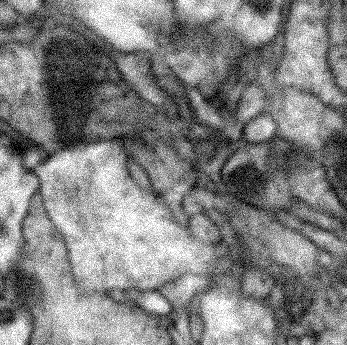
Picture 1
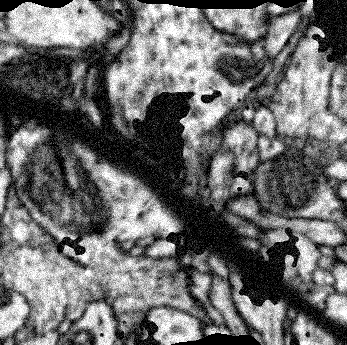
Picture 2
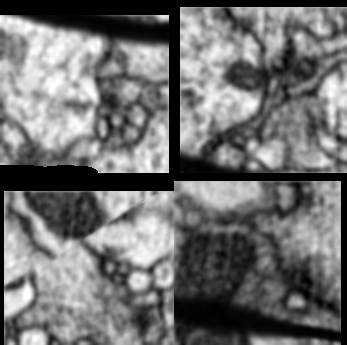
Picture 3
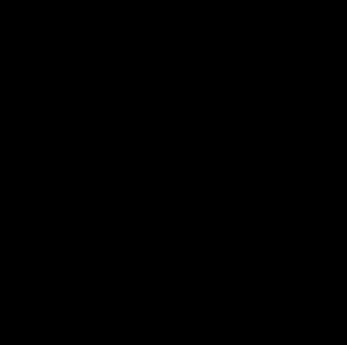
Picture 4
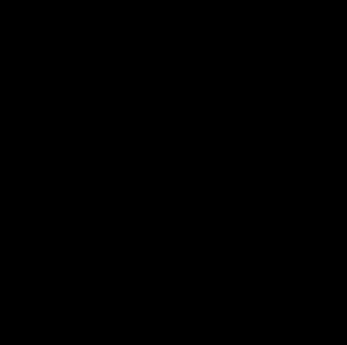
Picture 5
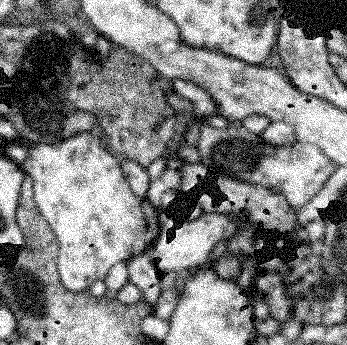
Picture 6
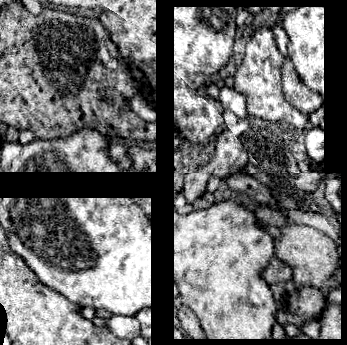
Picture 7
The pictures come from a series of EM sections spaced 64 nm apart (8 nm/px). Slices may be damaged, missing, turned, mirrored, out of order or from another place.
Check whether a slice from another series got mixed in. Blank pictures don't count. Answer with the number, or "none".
none

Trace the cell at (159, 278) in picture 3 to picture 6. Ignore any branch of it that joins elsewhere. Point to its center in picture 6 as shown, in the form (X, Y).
(178, 247)

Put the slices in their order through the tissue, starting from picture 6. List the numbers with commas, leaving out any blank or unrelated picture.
6, 1, 2, 7, 3

